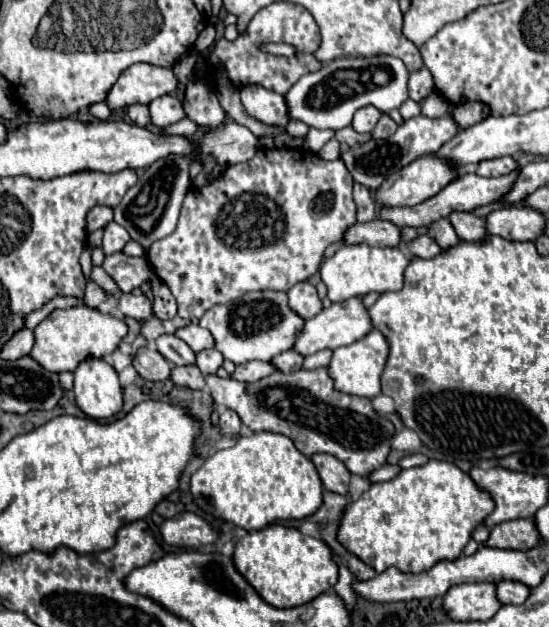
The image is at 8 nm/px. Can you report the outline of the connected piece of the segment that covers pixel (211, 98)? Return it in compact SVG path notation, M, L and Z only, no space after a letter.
M195 78L187 84L183 108L187 118L197 122L201 128L217 128L225 122L225 110L221 108L217 94L201 78Z

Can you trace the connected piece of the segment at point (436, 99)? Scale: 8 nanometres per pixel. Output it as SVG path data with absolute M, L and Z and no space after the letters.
M435 92L431 94L429 98L425 98L425 104L421 108L421 114L423 116L429 116L429 118L437 118L437 116L443 116L445 114L445 98Z

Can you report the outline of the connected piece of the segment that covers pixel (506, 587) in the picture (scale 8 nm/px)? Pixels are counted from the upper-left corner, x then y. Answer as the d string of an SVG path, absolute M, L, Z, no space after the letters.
M501 580L501 584L495 584L495 592L501 604L523 604L529 596L529 588L525 588L525 584L513 584L509 580Z

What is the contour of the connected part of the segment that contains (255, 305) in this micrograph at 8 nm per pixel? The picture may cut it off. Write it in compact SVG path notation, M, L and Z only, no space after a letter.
M249 292L245 296L241 296L235 302L229 304L217 304L217 308L209 308L209 312L205 312L199 320L199 326L207 328L213 334L215 340L215 348L233 364L245 364L249 360L271 360L273 356L291 350L299 332L303 330L303 318L299 318L289 306L287 306L287 294L285 292Z

